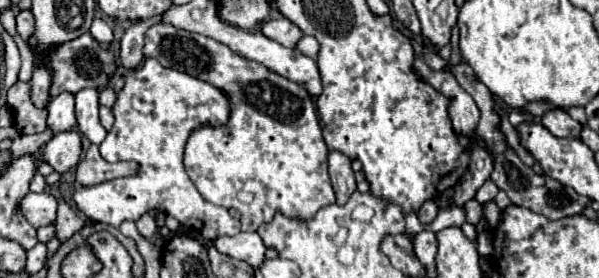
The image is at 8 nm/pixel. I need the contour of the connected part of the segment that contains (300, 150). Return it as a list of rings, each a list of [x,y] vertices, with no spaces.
[[[168,23],[152,25],[146,31],[142,53],[144,57],[158,59],[158,63],[162,63],[164,67],[178,69],[182,73],[208,81],[230,97],[230,121],[222,127],[204,125],[192,131],[184,149],[184,167],[194,187],[208,203],[226,209],[234,207],[242,213],[242,231],[257,231],[262,223],[272,221],[276,211],[282,211],[288,217],[310,219],[320,207],[332,205],[336,201],[328,177],[328,147],[322,137],[314,101],[304,87],[280,77],[278,73],[266,69],[256,61],[248,61],[236,55],[212,37],[176,29]]]

